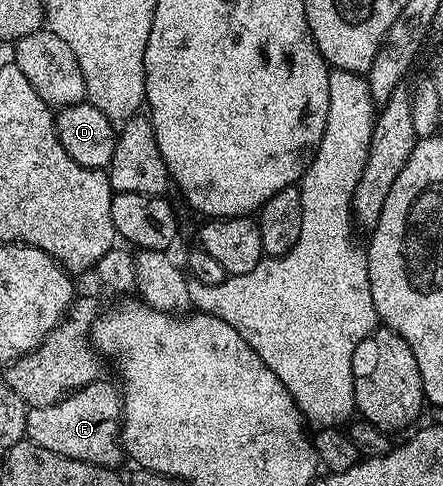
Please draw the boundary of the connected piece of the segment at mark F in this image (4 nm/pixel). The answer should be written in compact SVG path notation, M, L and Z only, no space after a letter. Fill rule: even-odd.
M105 378L69 392L63 400L52 402L52 406L26 409L25 439L36 446L44 446L44 450L52 450L52 454L105 468L117 469L118 463L124 460L121 431L122 394L117 383L109 384Z

